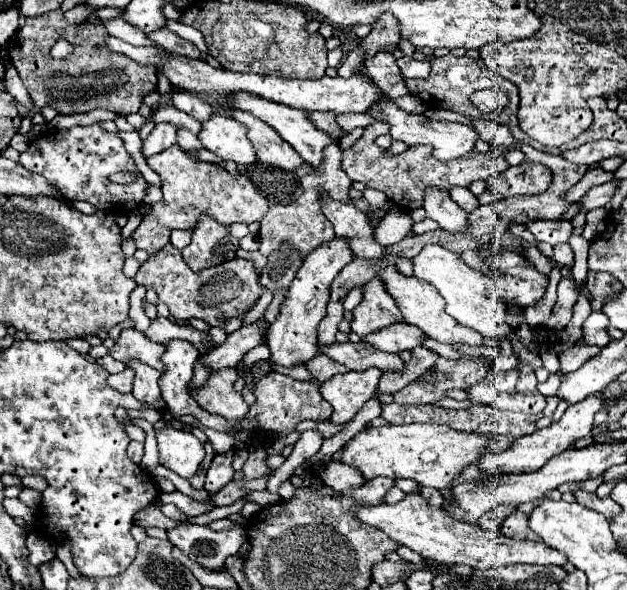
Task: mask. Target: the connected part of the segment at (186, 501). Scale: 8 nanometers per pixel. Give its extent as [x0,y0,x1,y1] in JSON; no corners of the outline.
[161,492,213,516]

